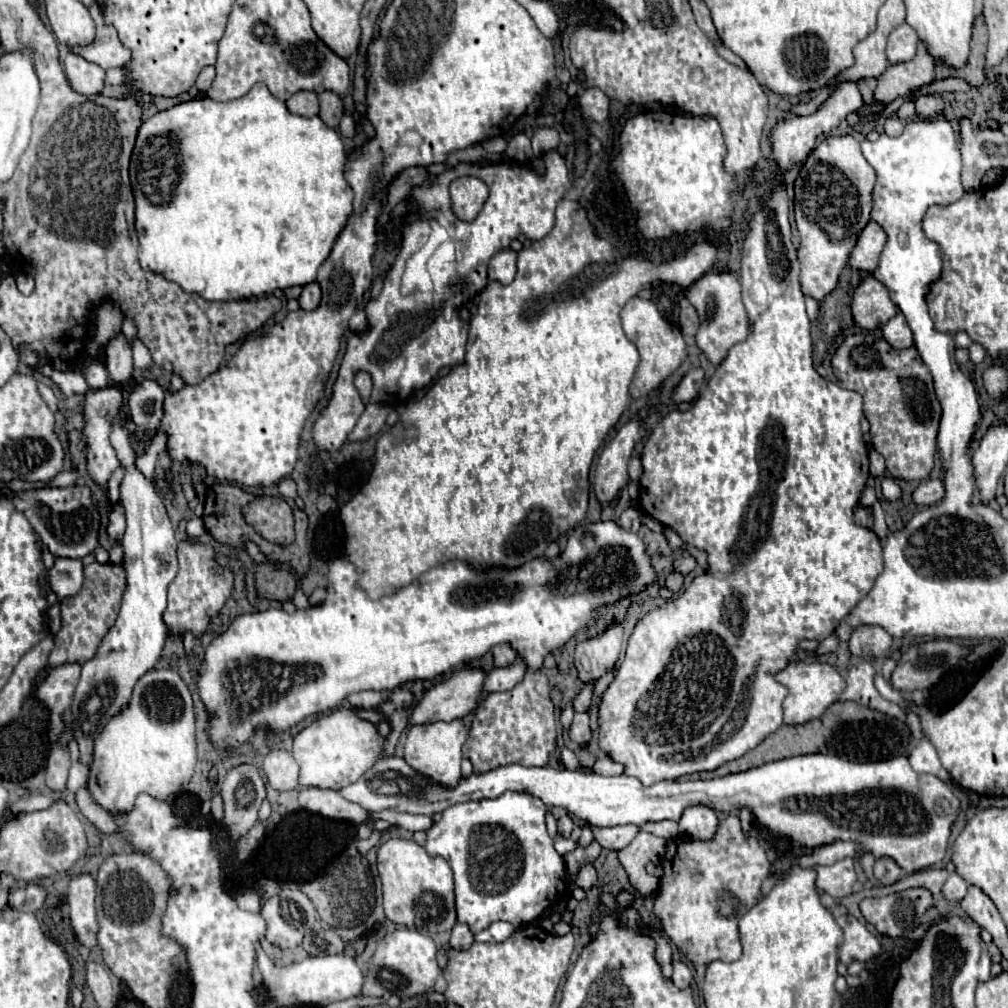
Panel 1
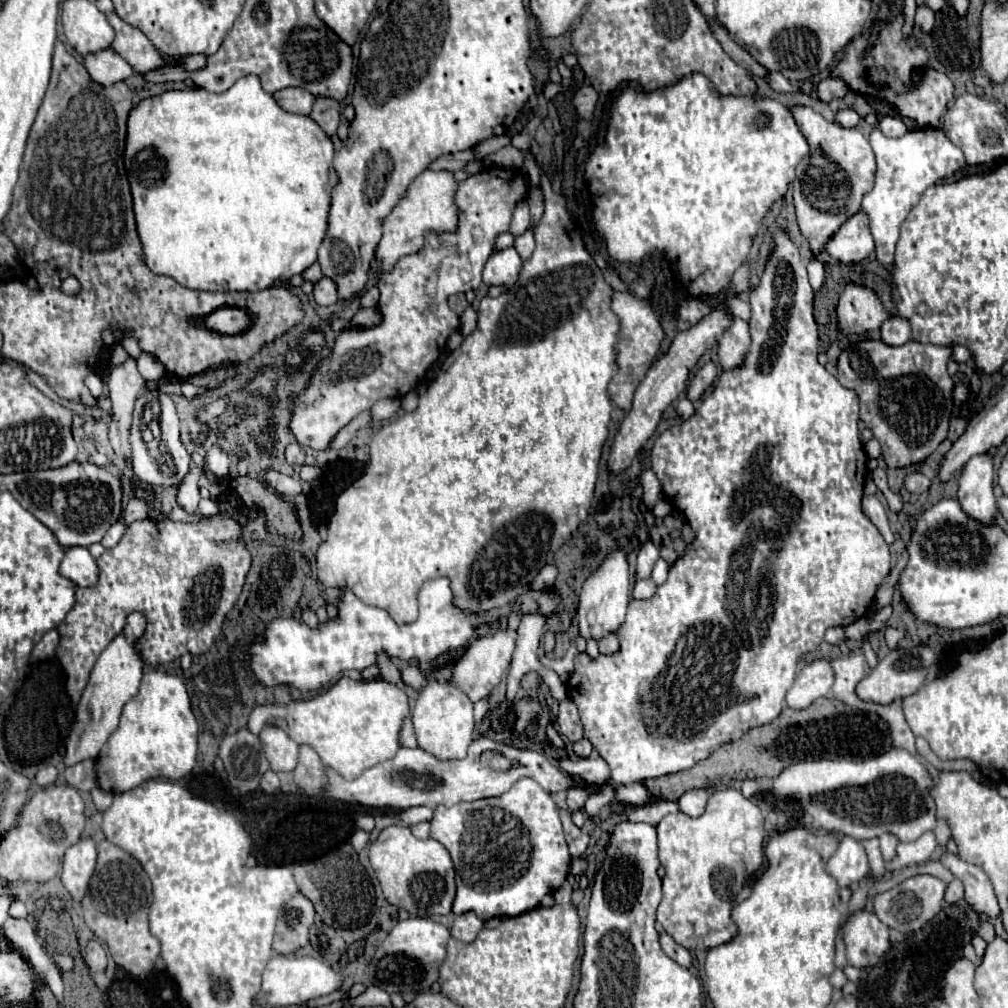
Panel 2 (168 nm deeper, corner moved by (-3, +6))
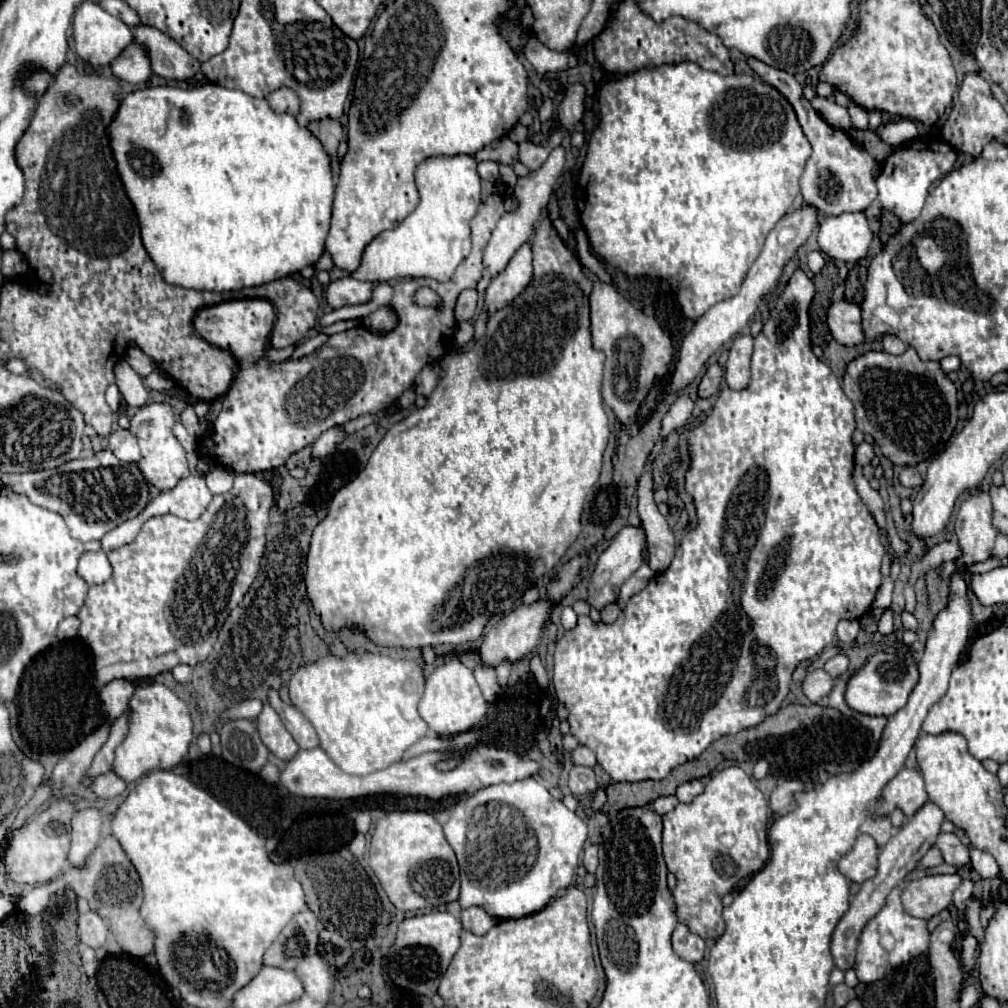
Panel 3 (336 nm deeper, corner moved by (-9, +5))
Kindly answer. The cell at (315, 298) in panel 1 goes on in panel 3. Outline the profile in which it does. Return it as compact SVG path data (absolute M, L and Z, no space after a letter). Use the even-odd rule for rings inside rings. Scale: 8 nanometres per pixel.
M353 276L339 278L327 286L327 302L331 308L341 308L341 306L351 306L351 304L361 304L371 298L373 284L357 280Z

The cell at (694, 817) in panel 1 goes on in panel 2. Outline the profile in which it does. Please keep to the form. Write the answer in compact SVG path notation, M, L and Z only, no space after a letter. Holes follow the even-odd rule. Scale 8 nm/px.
M691 789L691 791L685 791L677 803L681 807L683 813L689 813L691 817L697 817L705 811L705 801L709 797L709 791L707 789Z

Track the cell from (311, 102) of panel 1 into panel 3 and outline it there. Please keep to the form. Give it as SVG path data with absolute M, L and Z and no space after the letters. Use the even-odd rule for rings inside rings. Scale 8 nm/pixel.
M279 88L275 92L271 92L267 96L271 108L275 112L287 112L291 116L297 116L299 110L301 110L301 102L299 102L299 96L291 90L291 88Z

